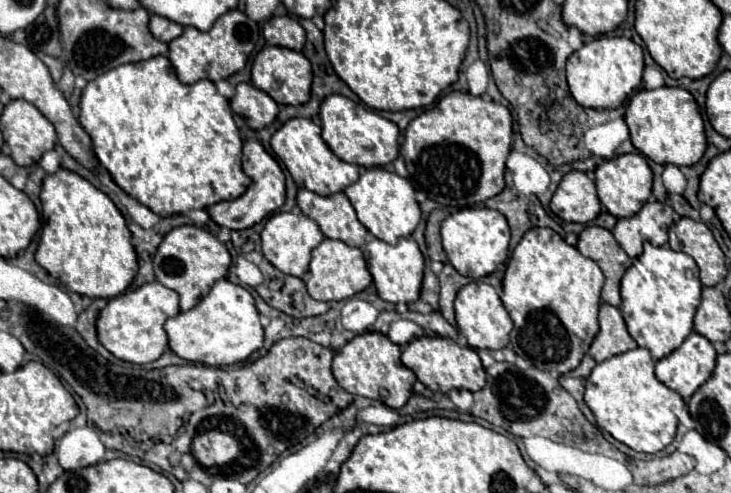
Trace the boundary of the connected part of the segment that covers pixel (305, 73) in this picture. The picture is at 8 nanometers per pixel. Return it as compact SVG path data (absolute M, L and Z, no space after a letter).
M266 45L254 57L252 85L262 89L264 93L268 93L280 105L302 105L310 99L310 85L312 85L310 61L300 51Z

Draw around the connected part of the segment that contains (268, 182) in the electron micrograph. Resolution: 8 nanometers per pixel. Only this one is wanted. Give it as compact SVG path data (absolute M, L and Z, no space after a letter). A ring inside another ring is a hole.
M246 139L244 141L244 153L242 153L242 169L252 179L252 185L248 191L232 201L220 201L208 209L210 219L216 221L222 227L228 229L248 229L254 223L260 223L266 215L282 207L286 201L286 177L278 161L264 149L264 145L258 139Z

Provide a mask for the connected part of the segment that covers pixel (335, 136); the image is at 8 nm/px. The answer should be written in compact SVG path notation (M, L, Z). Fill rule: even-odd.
M344 95L326 97L320 107L320 119L324 141L346 163L356 163L362 167L380 167L398 157L398 125Z

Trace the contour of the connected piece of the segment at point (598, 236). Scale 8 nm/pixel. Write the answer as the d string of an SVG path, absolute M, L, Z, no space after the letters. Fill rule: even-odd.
M588 225L578 237L578 251L596 261L602 269L606 283L602 287L602 301L614 307L620 305L620 279L632 265L632 259L616 243L614 235L598 225Z

